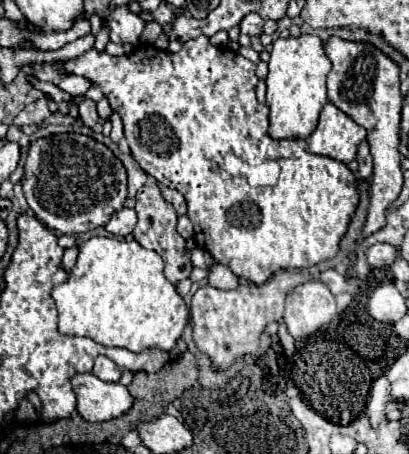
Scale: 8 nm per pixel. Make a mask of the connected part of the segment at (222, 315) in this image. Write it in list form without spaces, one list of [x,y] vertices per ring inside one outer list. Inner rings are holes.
[[[277,271],[271,279],[261,285],[247,283],[239,285],[233,291],[221,291],[213,287],[201,287],[191,301],[191,323],[193,323],[193,341],[207,353],[215,369],[229,367],[235,359],[255,353],[259,349],[259,335],[271,321],[283,317],[283,303],[287,293],[301,285],[305,277],[299,271]]]

